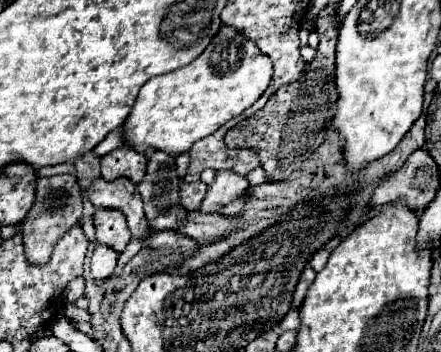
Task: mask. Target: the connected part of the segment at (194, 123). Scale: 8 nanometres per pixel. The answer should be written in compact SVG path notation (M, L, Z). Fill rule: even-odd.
M222 24L194 62L164 76L154 76L140 88L136 104L124 122L124 140L138 152L148 148L176 156L188 152L194 142L216 132L224 122L252 106L266 90L270 74L270 58L242 30Z

